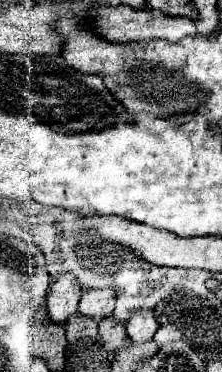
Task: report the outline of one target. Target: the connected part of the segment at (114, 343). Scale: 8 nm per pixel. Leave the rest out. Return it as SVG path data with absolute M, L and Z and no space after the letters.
M108 315L108 319L100 319L98 333L100 333L106 349L110 349L110 351L116 351L124 345L130 345L130 339L126 335L126 325L116 321L112 315Z

